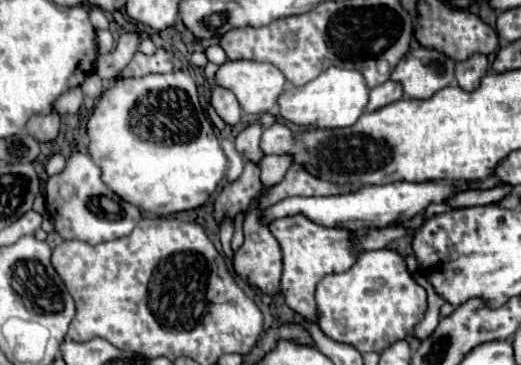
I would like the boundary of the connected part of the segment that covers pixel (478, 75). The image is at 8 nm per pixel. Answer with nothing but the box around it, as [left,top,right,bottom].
[456,54,488,92]

